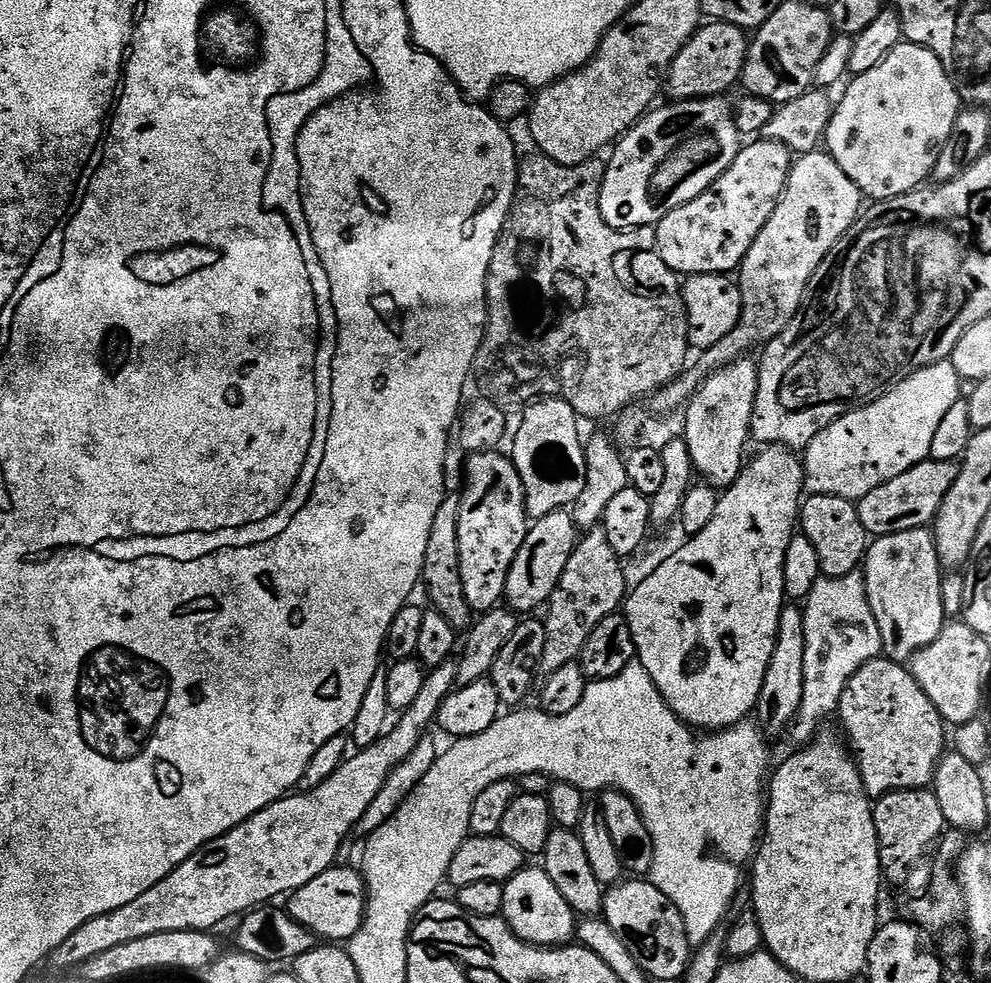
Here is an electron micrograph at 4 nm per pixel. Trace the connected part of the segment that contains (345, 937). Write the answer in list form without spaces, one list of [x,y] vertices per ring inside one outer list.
[[[333,866],[327,868],[318,878],[306,882],[306,886],[297,888],[286,900],[286,911],[293,916],[306,930],[310,930],[313,936],[324,942],[347,942],[351,940],[364,921],[364,911],[368,905],[368,889],[364,887],[363,875],[355,868],[342,868]]]

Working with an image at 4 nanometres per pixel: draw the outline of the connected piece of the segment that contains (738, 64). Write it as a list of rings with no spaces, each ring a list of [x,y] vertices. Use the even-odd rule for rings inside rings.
[[[708,22],[697,28],[690,42],[682,46],[678,58],[672,60],[672,65],[666,77],[666,92],[669,92],[673,101],[678,100],[701,100],[707,96],[724,96],[732,87],[741,83],[744,74],[744,63],[748,57],[748,45],[750,36],[745,29],[733,24]]]

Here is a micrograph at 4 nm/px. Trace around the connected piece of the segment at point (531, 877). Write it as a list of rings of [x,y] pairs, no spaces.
[[[525,866],[520,873],[504,884],[504,911],[502,918],[512,928],[519,940],[537,946],[564,946],[577,935],[578,917],[572,907],[562,898],[558,886],[550,882],[543,867]]]

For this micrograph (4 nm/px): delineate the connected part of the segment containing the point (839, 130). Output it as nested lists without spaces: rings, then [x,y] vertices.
[[[901,42],[897,48],[890,50],[890,54],[886,54],[881,64],[874,66],[874,70],[852,76],[847,84],[848,89],[833,107],[828,123],[828,155],[838,162],[838,166],[842,166],[842,170],[846,170],[846,178],[850,178],[850,182],[854,182],[867,199],[869,196],[869,201],[898,198],[921,187],[931,177],[934,162],[938,162],[938,154],[942,154],[942,146],[946,146],[950,130],[954,130],[954,122],[962,110],[961,98],[942,62],[938,62],[935,54],[922,46]]]

